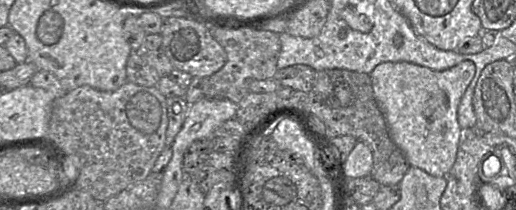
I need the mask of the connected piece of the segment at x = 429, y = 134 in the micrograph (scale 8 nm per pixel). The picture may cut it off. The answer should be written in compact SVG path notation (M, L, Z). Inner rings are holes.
M470 60L443 71L409 62L383 62L369 74L389 136L410 166L435 177L445 177L452 168L464 131L458 123L458 106L475 71Z

